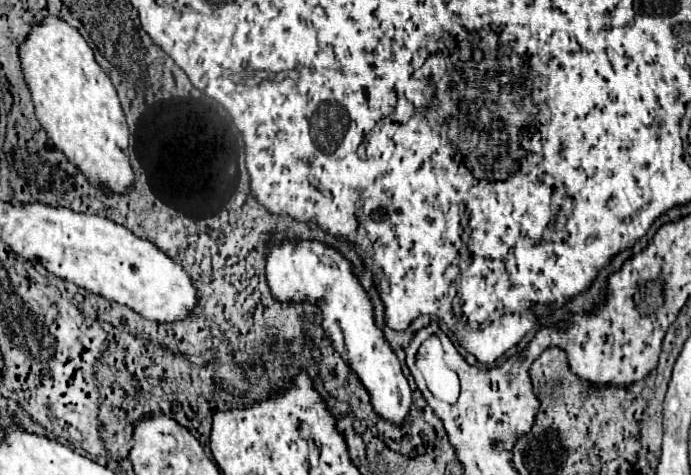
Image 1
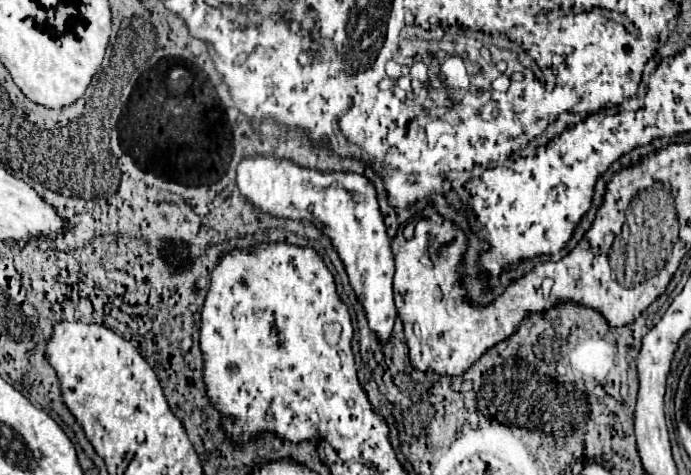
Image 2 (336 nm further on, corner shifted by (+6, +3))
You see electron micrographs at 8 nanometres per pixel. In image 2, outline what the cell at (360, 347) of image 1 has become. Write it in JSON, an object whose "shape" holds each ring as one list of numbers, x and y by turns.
{"shape":[[274,154,244,158,236,168,236,182,244,198,264,212,282,218,308,220,328,234,346,266,350,284,366,310,370,328,386,342,396,320,392,296,394,258,374,184,356,172,320,172,302,168,288,158,278,158]]}

